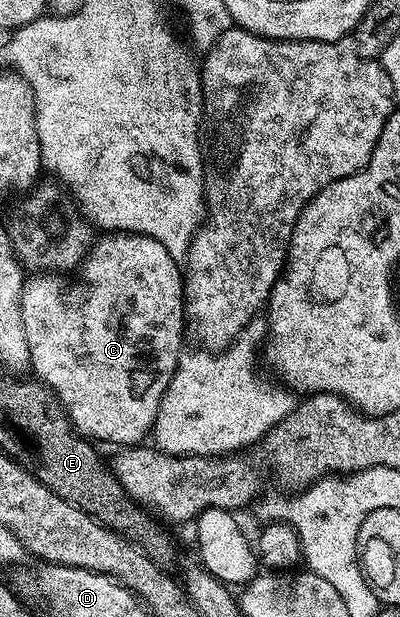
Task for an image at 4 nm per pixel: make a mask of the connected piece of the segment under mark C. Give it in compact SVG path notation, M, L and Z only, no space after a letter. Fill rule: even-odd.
M114 231L105 234L101 241L88 249L87 255L79 265L78 274L74 280L68 280L65 276L49 276L53 274L41 274L45 276L29 276L21 294L21 313L23 314L23 330L27 338L27 350L31 361L31 368L42 380L49 385L53 393L60 399L65 407L70 421L79 434L85 438L98 442L103 440L117 444L116 446L135 446L142 443L144 437L152 431L154 418L158 414L159 402L170 384L171 378L177 369L177 361L183 355L181 348L181 331L186 331L185 319L185 285L183 283L183 268L178 257L169 253L167 246L150 236L142 236L140 232Z

